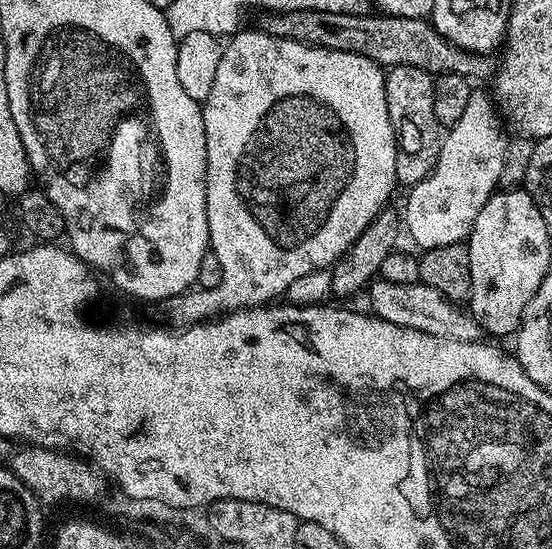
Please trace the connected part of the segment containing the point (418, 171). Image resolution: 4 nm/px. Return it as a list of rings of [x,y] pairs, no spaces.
[[[394,65],[385,72],[386,107],[396,126],[396,180],[401,186],[422,183],[440,154],[442,126],[434,115],[434,77],[413,65]]]

